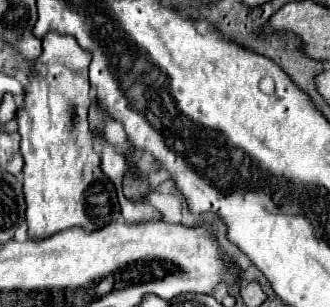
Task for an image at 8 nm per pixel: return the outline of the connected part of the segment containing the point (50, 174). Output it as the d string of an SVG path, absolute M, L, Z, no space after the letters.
M48 33L42 39L42 55L36 65L30 67L22 57L16 57L16 67L28 71L30 87L26 89L24 107L18 109L18 131L22 135L20 151L24 155L24 193L26 193L26 221L28 235L32 239L46 239L62 229L80 227L86 233L98 231L104 225L118 221L120 203L114 183L100 171L100 157L94 153L94 135L88 125L88 107L90 107L90 83L88 83L88 65L90 53L84 51L74 37Z

